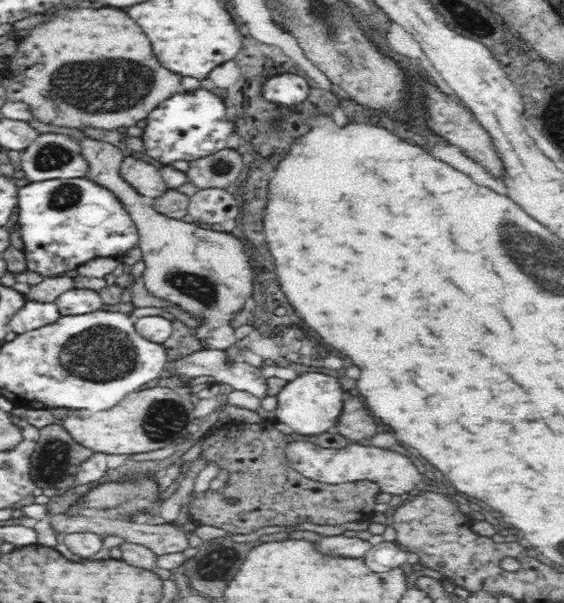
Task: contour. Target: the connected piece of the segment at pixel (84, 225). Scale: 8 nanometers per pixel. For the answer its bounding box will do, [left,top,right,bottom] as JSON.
[18,178,139,277]

